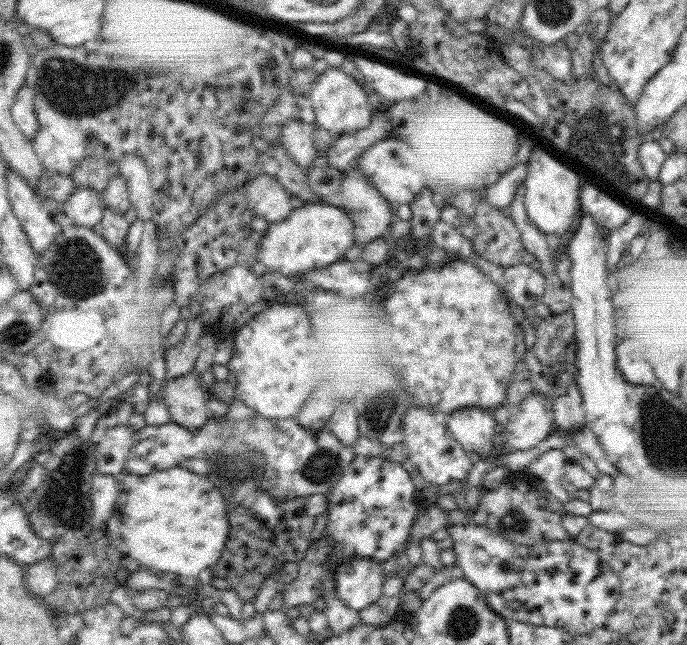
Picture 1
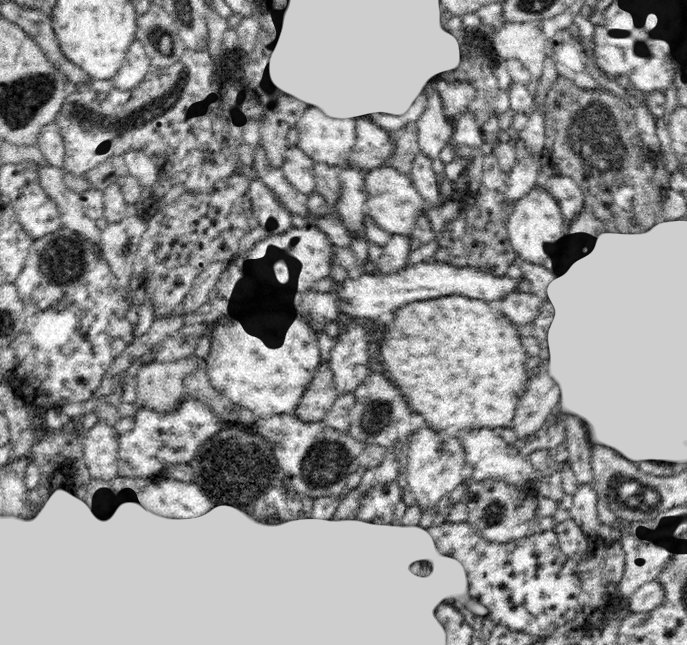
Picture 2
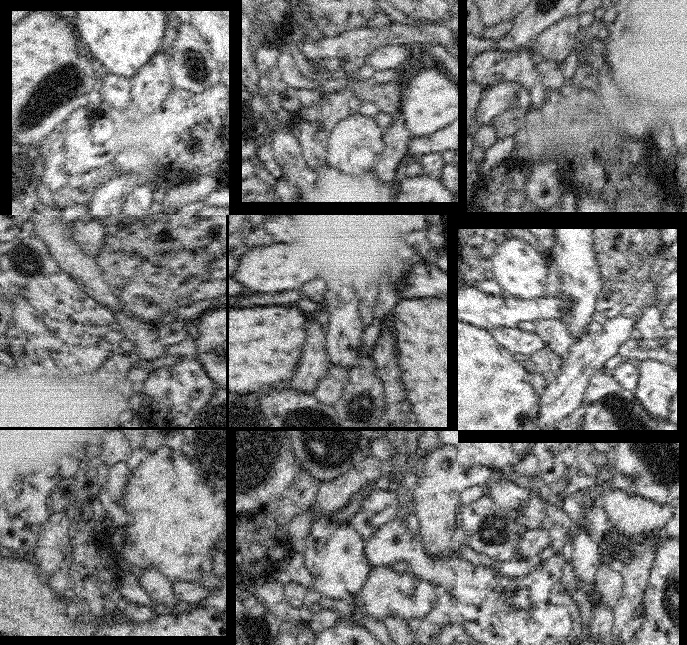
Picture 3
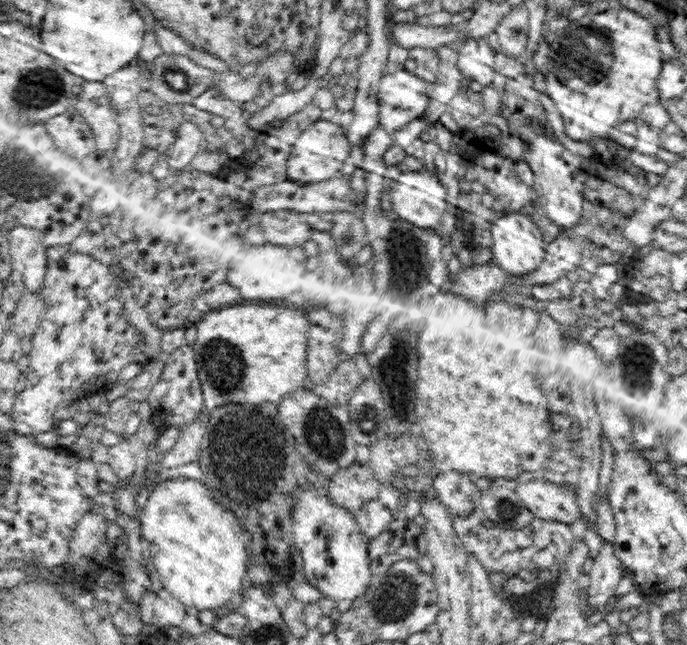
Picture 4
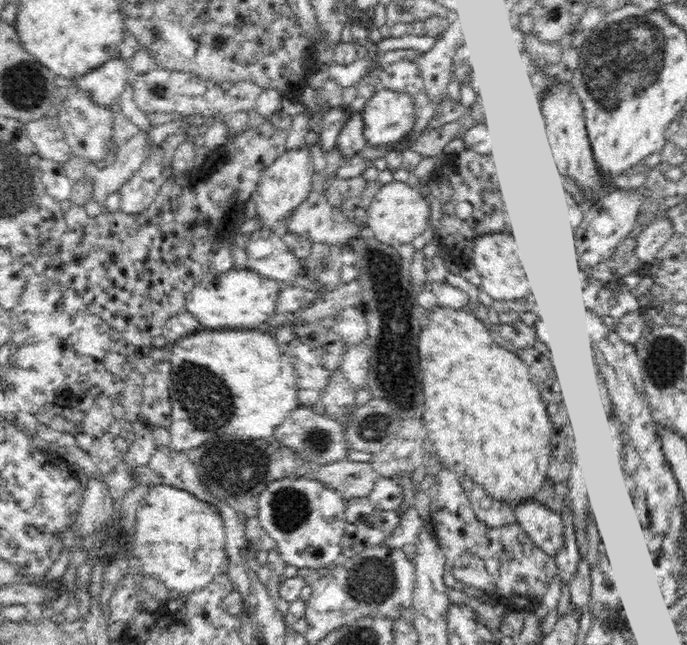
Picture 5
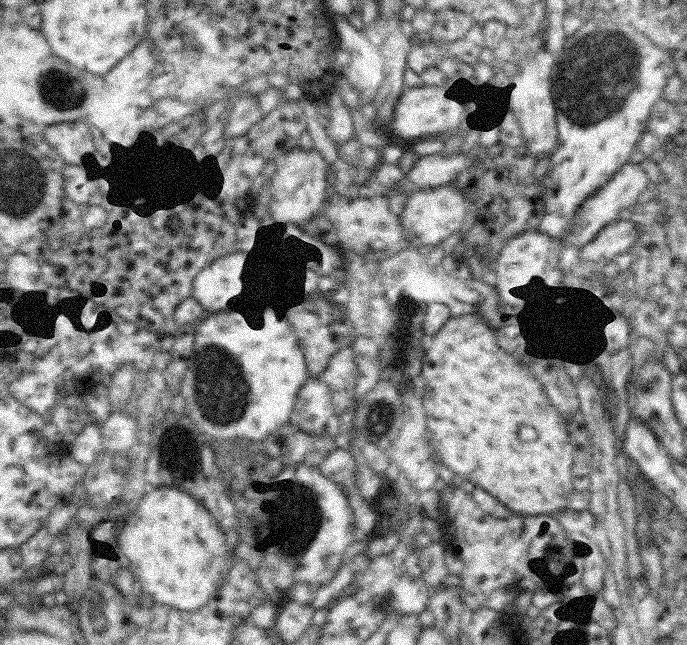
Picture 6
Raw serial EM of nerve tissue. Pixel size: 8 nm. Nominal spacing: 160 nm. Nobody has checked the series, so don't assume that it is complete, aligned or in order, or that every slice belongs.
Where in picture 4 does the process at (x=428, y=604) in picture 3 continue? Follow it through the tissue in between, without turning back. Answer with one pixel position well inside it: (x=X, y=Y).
(x=403, y=603)

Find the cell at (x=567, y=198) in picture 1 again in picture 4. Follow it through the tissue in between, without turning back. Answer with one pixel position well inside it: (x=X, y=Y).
(x=518, y=246)

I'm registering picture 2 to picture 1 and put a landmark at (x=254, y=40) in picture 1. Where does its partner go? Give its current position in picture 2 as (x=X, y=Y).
(x=247, y=65)

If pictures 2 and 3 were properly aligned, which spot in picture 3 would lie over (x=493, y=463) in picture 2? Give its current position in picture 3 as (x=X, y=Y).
(x=490, y=485)

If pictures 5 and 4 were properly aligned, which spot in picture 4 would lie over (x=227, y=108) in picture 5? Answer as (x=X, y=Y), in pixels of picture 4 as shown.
(x=246, y=103)

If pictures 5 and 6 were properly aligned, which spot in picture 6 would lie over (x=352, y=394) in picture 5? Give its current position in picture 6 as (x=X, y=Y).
(x=354, y=378)

